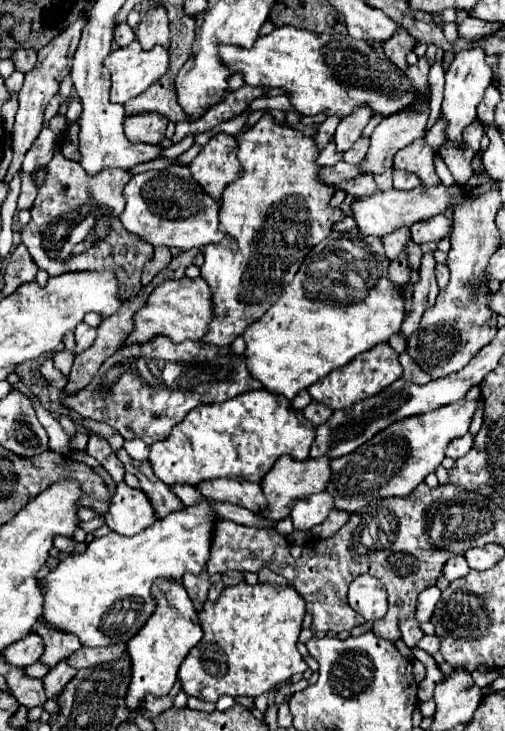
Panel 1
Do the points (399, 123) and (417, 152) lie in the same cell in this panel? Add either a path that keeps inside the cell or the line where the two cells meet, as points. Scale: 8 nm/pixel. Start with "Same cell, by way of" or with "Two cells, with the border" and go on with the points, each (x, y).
Two cells, with the border (392, 168), (393, 158), (398, 151), (411, 145), (416, 139), (424, 138)

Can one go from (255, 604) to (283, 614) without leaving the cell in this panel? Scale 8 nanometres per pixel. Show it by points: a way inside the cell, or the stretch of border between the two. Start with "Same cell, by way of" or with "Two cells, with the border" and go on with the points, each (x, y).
Same cell, by way of (279, 610)

